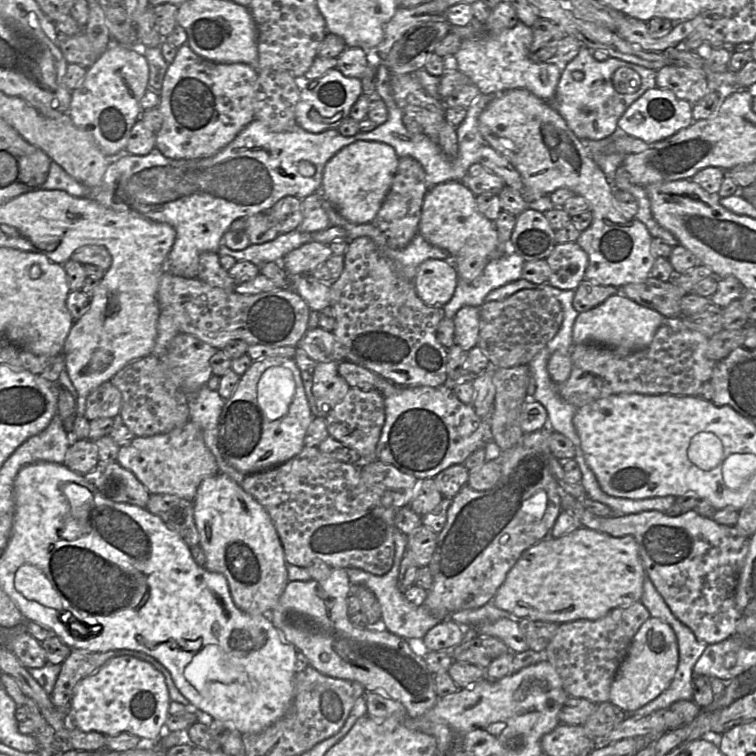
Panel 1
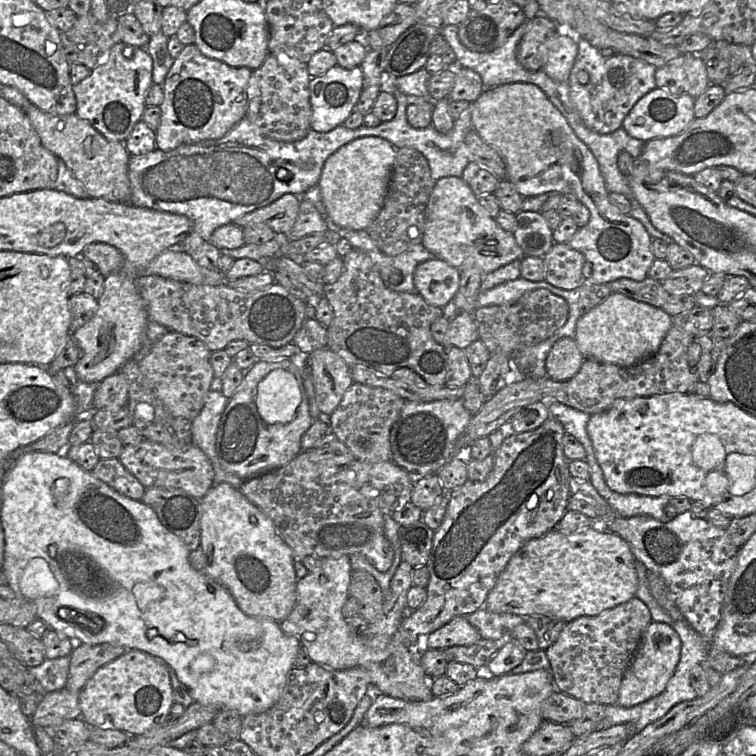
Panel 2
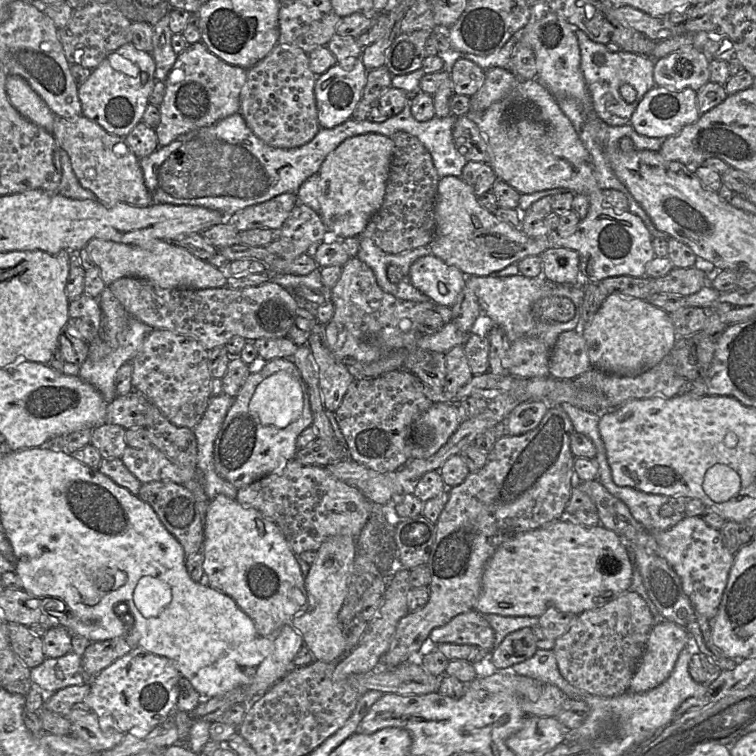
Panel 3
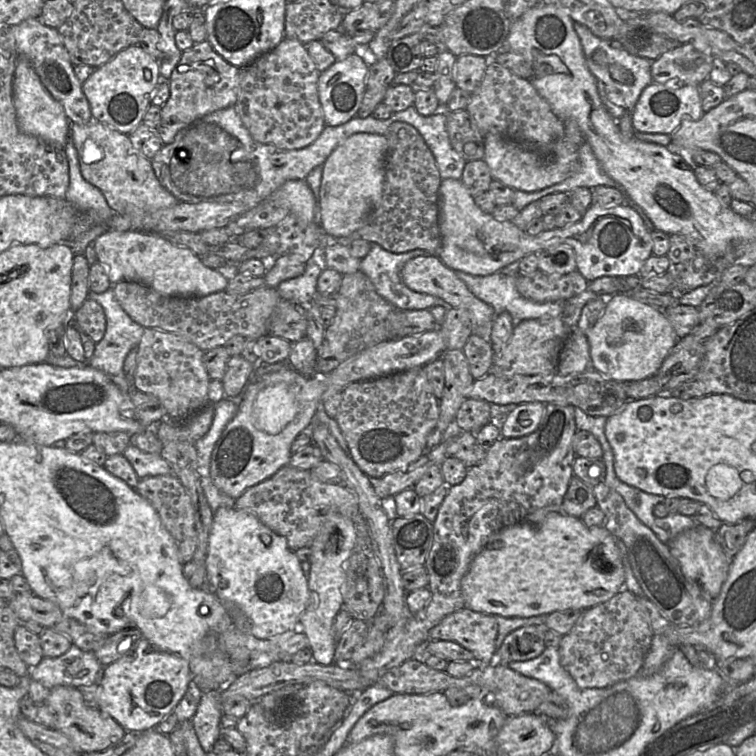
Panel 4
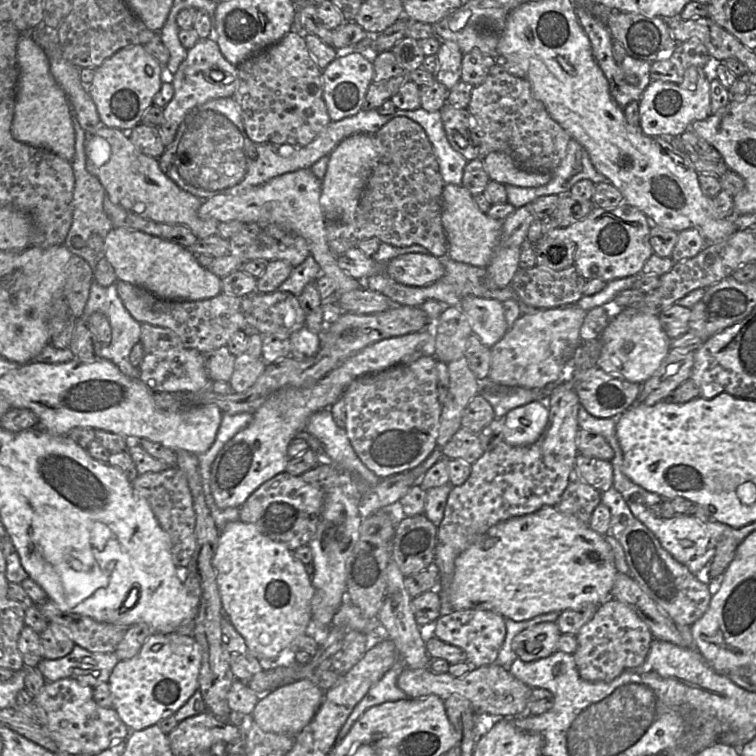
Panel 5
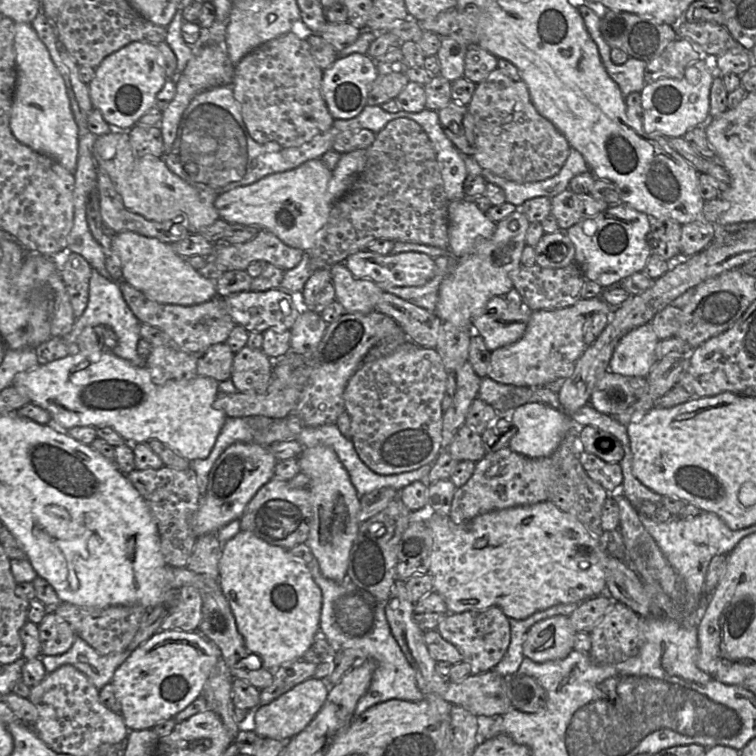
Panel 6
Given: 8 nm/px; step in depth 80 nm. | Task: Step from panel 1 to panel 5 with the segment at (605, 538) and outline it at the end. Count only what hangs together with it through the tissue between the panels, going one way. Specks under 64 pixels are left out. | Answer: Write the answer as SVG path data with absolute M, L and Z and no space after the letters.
M544 506L534 513L513 517L495 524L464 550L455 559L454 574L448 589L448 601L453 610L489 610L514 621L530 620L538 615L576 609L585 604L603 604L610 597L617 572L613 551L603 535L590 529L587 524L576 517L560 512L556 507Z

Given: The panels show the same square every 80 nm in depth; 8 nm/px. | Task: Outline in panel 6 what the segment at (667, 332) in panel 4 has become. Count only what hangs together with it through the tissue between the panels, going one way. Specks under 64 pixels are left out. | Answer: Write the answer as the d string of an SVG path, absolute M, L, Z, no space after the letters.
M651 322L631 330L615 347L608 371L624 376L646 377L658 361L655 354L658 342Z

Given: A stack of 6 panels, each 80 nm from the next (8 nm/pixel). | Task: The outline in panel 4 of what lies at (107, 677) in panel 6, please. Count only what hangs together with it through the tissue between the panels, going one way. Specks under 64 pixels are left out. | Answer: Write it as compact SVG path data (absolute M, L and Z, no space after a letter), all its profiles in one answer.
M76 645L68 649L62 654L62 658L75 657L78 663L73 663L66 670L74 678L69 679L71 687L80 687L98 683L105 666L95 657L92 651L84 651Z

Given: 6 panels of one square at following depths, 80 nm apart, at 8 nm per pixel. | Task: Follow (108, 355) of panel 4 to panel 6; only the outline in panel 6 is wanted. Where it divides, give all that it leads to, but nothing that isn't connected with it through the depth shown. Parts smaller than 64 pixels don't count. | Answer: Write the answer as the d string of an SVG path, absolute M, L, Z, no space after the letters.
M91 269L89 280L88 303L82 315L76 318L70 333L63 338L71 347L74 347L76 340L82 330L88 326L104 326L111 328L117 336L117 345L110 350L114 355L131 362L134 366L145 367L146 360L137 353L137 344L141 339L141 322L133 314L125 302L119 287L119 282L107 279L95 269Z

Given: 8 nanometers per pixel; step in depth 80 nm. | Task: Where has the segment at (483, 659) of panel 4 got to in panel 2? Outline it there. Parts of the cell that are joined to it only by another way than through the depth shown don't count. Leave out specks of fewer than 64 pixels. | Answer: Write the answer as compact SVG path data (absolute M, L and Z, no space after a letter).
M457 616L428 634L427 645L430 649L444 650L451 646L473 645L481 639L478 630L465 616Z

